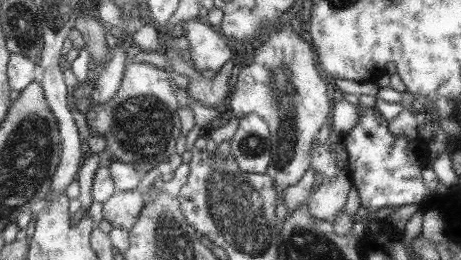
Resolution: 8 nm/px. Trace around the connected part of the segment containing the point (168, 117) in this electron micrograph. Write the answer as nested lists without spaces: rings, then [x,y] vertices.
[[[133,61],[124,67],[120,87],[113,98],[103,104],[91,101],[85,117],[89,131],[94,128],[97,135],[105,137],[106,150],[113,159],[133,166],[141,174],[167,162],[175,152],[173,146],[179,136],[177,102],[167,74],[151,64]]]

